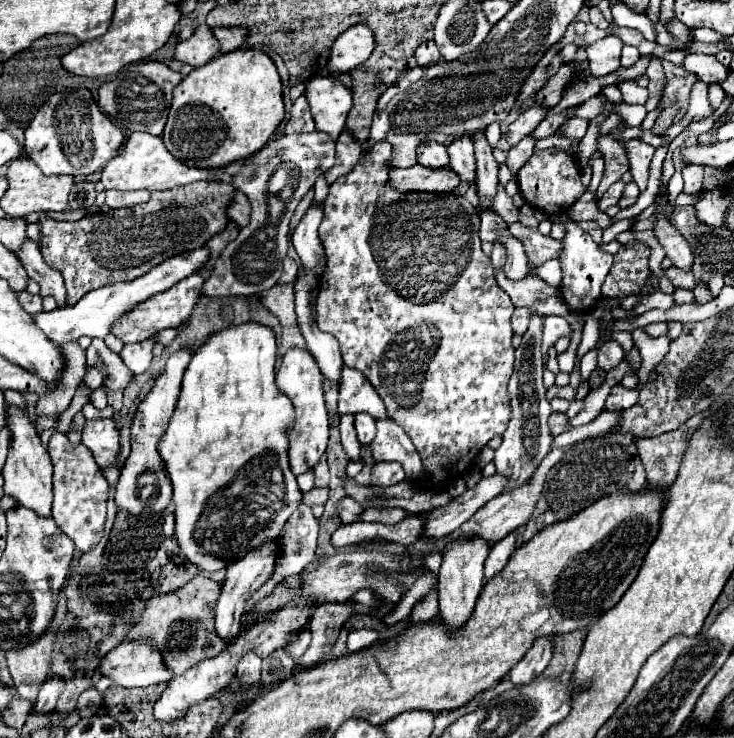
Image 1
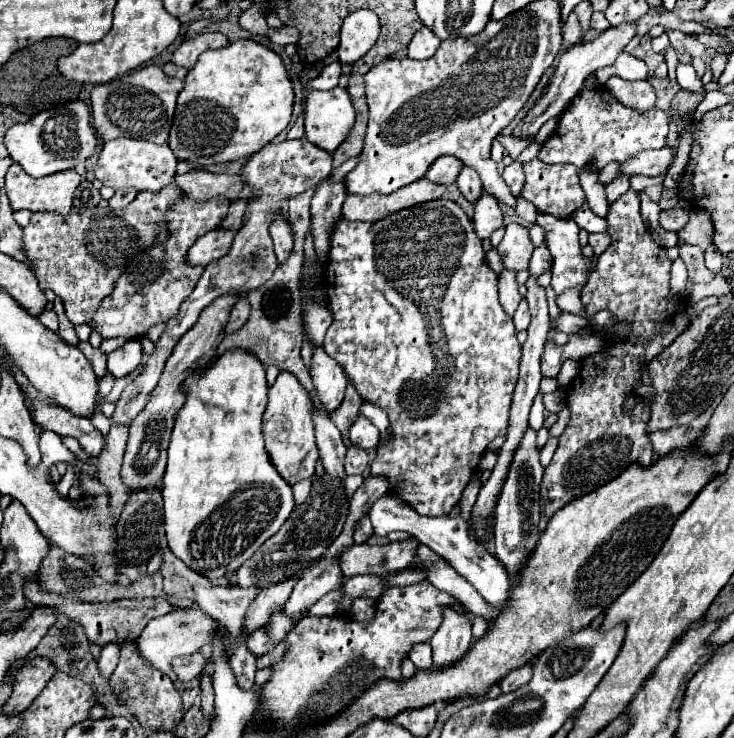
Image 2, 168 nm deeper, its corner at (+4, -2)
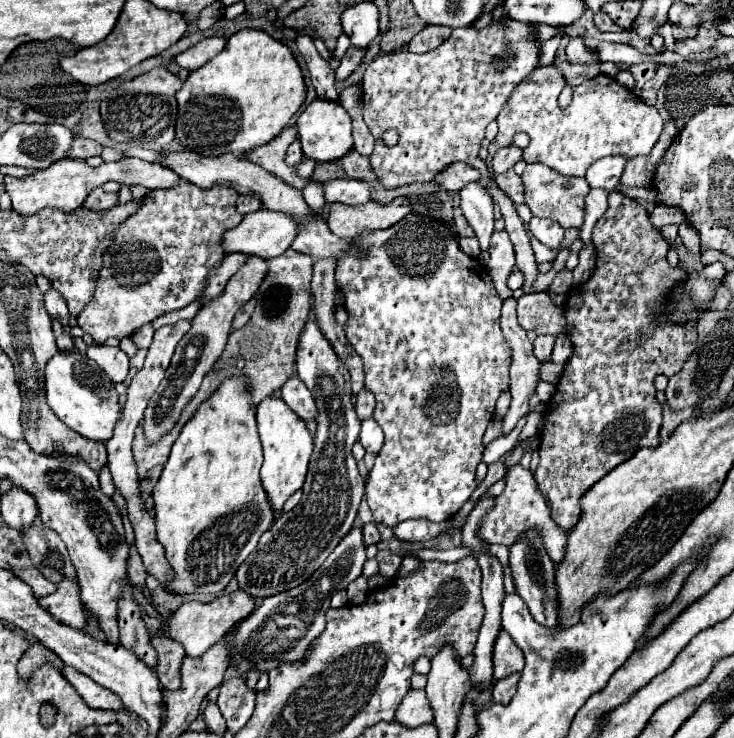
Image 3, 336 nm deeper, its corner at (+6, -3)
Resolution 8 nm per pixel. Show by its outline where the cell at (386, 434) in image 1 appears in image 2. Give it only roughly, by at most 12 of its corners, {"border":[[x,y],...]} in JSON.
{"border":[[362,404],[362,416],[380,430],[380,444],[390,434],[390,422],[380,408]]}

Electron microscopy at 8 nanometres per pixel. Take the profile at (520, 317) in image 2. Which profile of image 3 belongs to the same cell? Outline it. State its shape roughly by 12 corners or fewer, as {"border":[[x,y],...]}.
{"border":[[548,293],[518,299],[518,323],[536,335],[560,335],[564,311]]}

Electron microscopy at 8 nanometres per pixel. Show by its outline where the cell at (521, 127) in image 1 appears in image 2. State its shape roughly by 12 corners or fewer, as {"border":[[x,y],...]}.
{"border":[[636,24],[608,28],[560,56],[542,98],[514,128],[534,136],[588,74],[612,66]]}

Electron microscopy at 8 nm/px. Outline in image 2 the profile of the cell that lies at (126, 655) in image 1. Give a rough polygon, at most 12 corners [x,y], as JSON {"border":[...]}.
{"border":[[200,608],[154,618],[136,654],[177,676],[172,660],[210,642],[218,622]]}

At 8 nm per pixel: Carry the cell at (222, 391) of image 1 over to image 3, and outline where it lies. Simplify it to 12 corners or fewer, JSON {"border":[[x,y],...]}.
{"border":[[226,379],[152,491],[168,593],[220,593],[274,523]]}

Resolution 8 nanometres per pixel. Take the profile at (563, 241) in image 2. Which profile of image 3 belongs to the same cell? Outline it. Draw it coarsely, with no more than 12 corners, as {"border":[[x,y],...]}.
{"border":[[532,217],[528,229],[540,243],[558,247],[564,229],[552,219]]}

